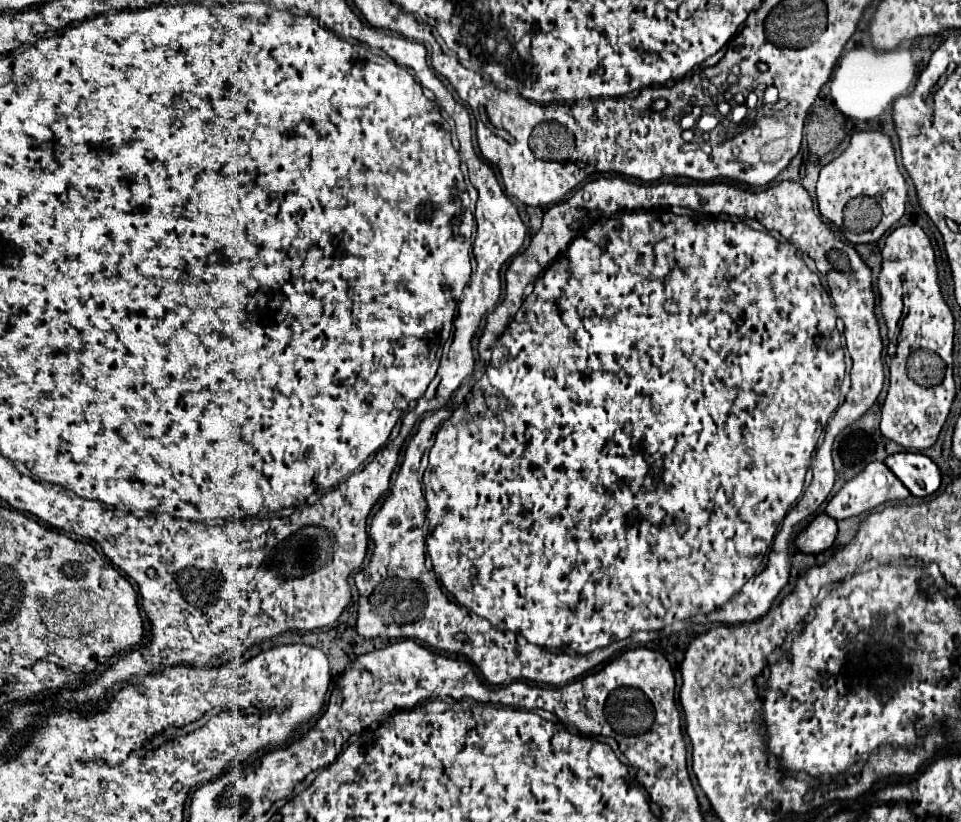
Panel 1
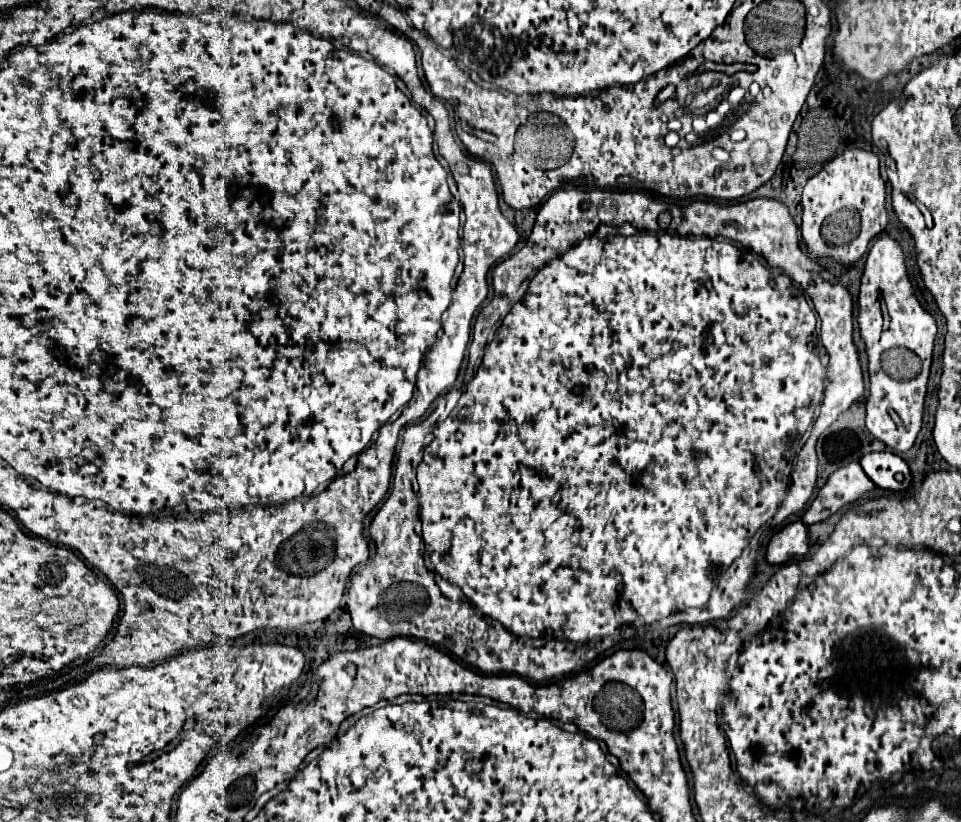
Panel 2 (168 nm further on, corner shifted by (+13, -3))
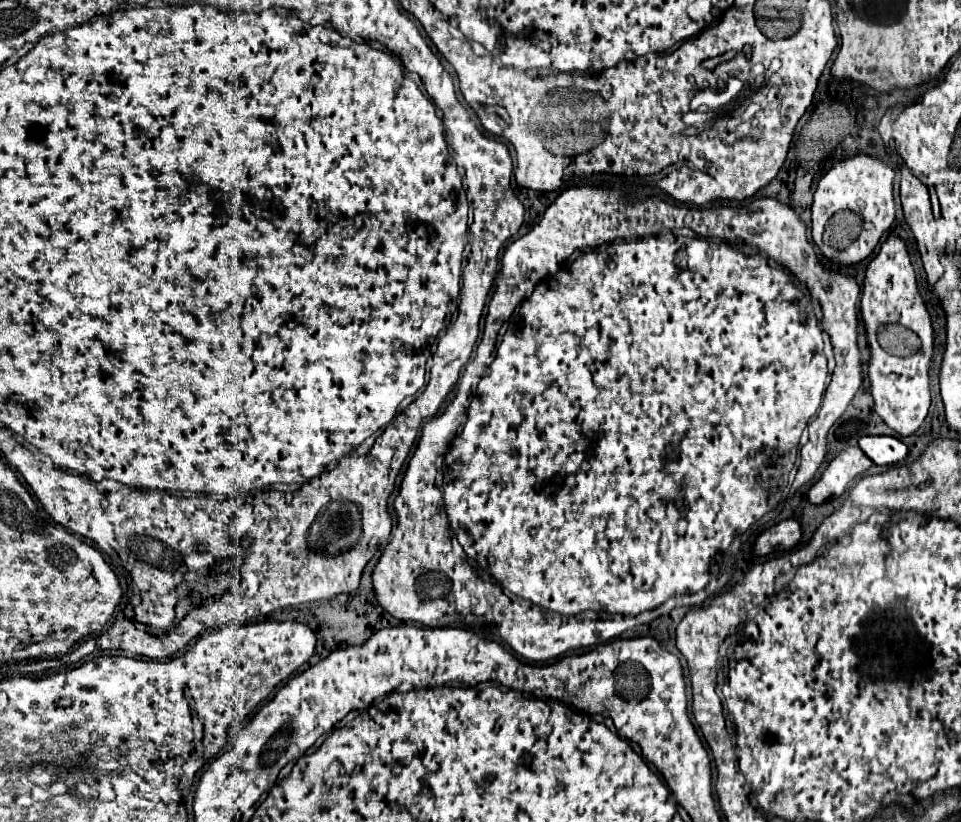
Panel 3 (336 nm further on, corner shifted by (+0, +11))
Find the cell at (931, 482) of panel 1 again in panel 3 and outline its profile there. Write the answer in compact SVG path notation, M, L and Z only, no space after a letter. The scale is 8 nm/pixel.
M885 435L861 437L859 447L875 465L895 465L907 457L907 445L903 445L895 437Z

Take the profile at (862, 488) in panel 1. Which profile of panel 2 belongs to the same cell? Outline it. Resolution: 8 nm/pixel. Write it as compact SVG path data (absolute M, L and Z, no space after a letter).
M850 463L848 467L842 467L840 471L834 471L826 485L820 489L818 497L812 501L812 505L806 509L802 521L806 525L820 523L840 511L844 505L858 501L866 493L874 491L876 485L872 479L864 473L860 463Z

